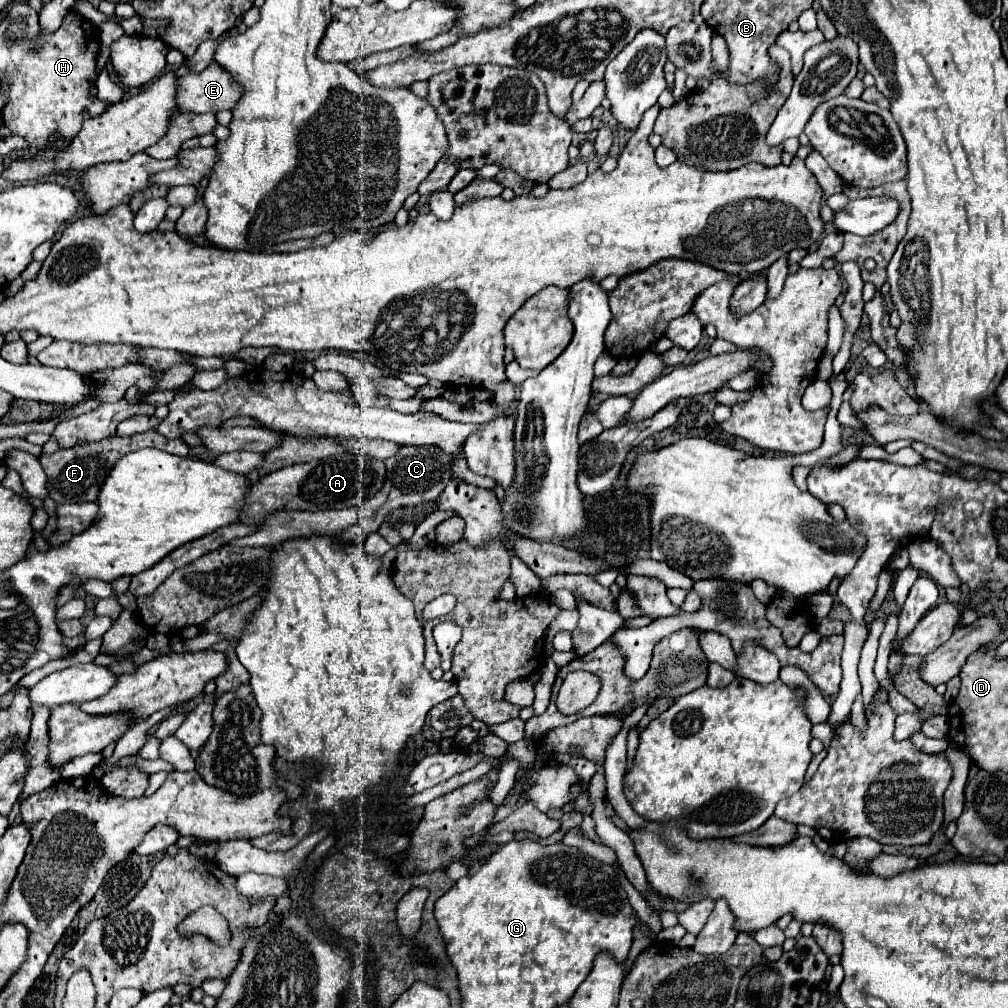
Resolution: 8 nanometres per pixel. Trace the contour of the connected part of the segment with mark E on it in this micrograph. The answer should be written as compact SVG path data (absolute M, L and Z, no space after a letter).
M211 63L201 73L179 79L177 103L183 111L193 113L231 111L243 97L243 91L245 89L219 63Z

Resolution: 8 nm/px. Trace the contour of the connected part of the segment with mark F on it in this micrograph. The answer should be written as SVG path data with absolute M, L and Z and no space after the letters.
M145 431L145 433L137 433L131 437L119 437L119 435L111 435L105 437L101 441L95 443L81 443L69 449L59 449L51 455L41 455L39 463L43 465L45 473L47 473L47 489L49 489L49 497L61 505L61 503L83 503L83 501L97 501L99 491L109 475L109 471L113 469L113 465L127 455L127 451L137 451L143 447L155 447L167 453L175 453L175 455L189 455L189 445L183 443L181 439L167 439L157 431Z

